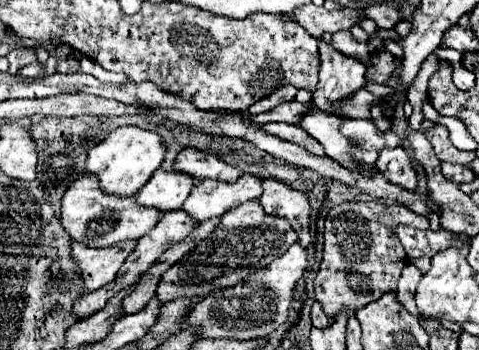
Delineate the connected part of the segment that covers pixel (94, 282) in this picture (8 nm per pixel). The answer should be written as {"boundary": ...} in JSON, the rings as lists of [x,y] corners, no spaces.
{"boundary":[[[73,241],[73,261],[79,265],[83,271],[83,283],[87,291],[101,289],[103,285],[111,283],[125,259],[131,255],[135,249],[137,241],[121,241],[109,247],[87,247],[81,245],[79,241]]]}

